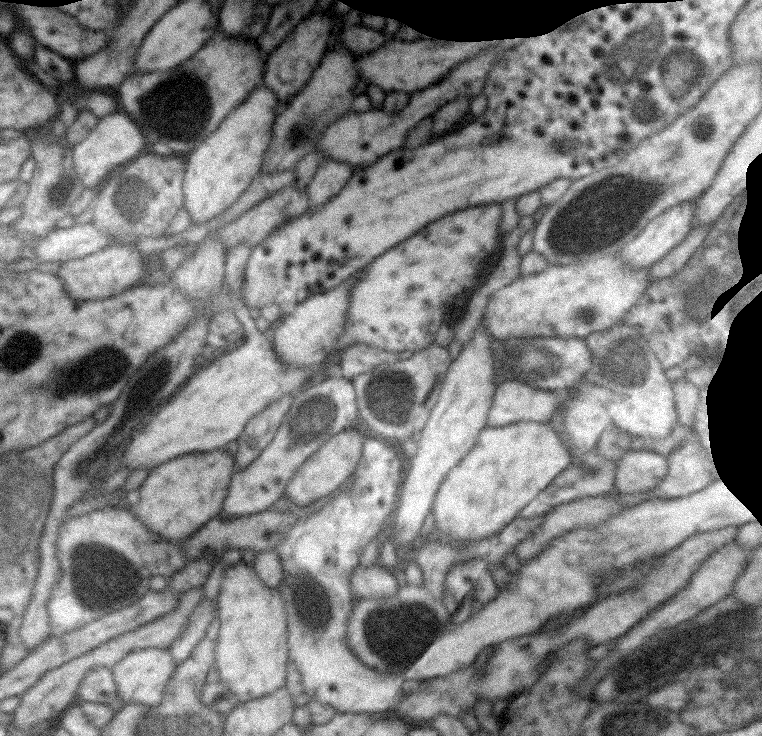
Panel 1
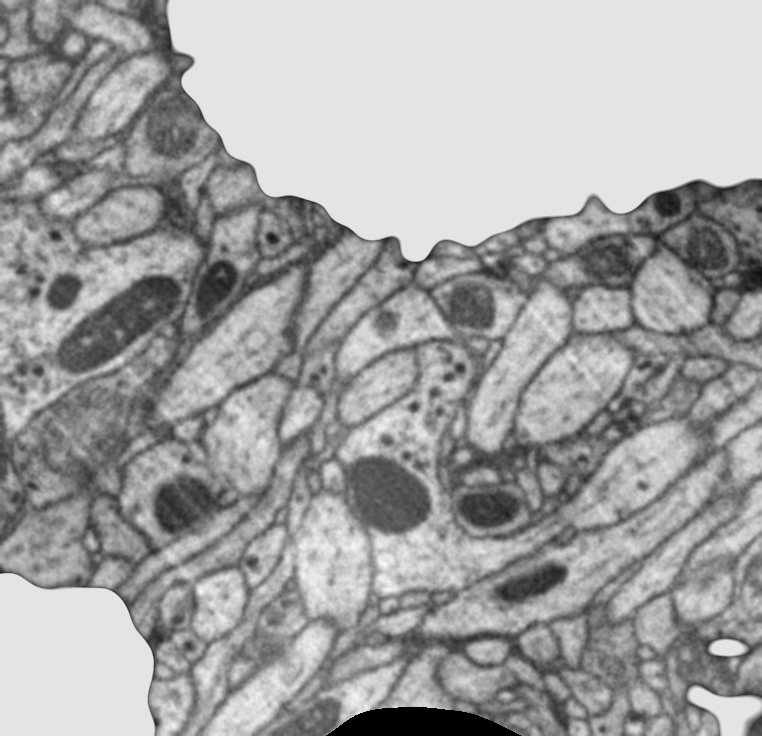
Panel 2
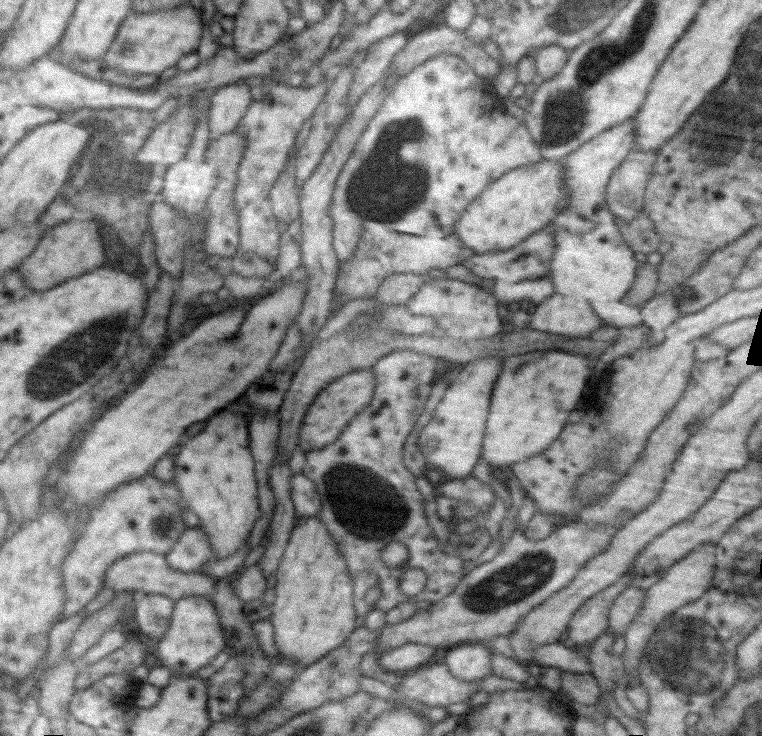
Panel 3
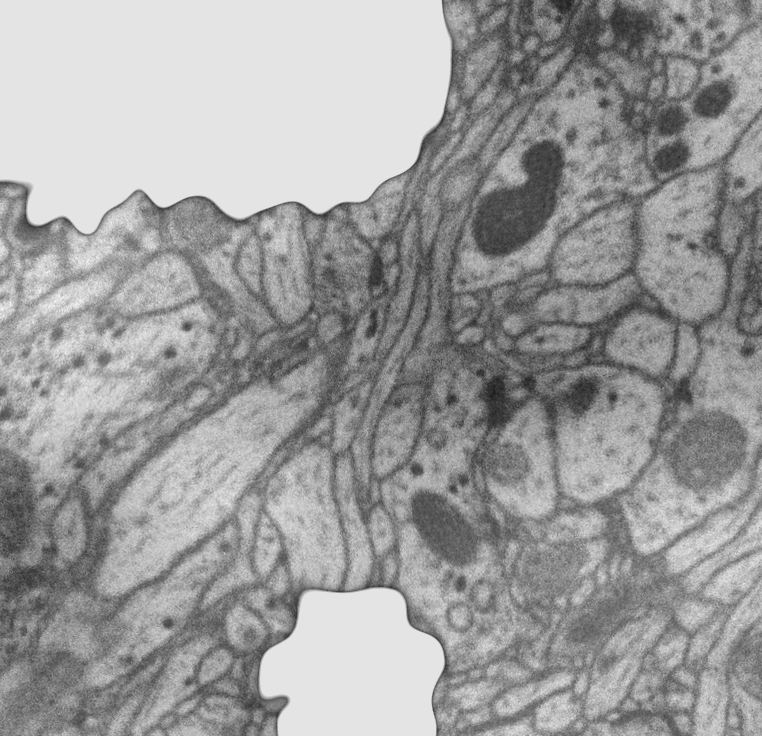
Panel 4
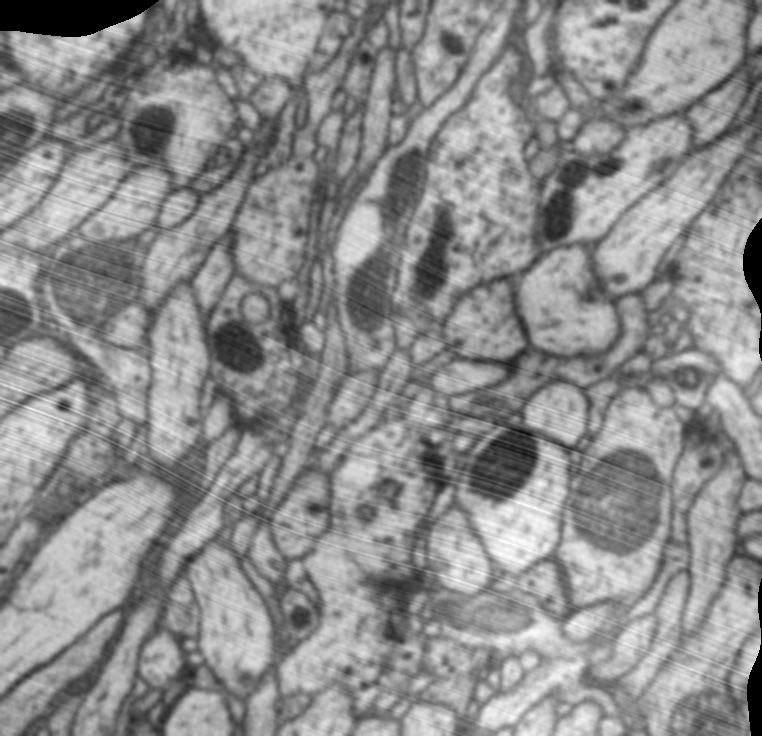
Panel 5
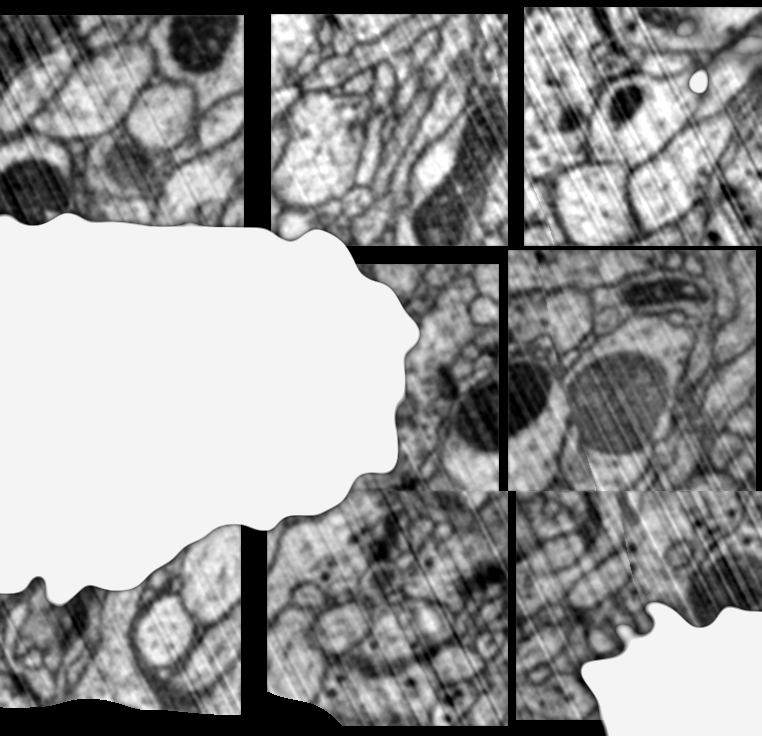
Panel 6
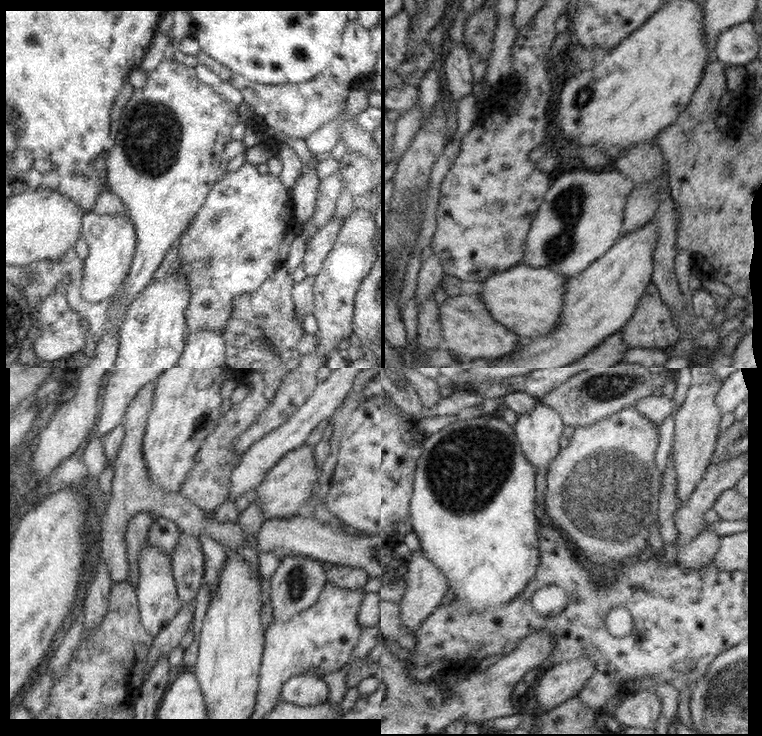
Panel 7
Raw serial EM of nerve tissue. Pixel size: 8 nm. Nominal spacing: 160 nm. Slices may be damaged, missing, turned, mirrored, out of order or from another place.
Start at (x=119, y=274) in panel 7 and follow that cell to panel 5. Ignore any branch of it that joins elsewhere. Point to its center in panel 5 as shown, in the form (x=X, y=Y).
(x=133, y=208)

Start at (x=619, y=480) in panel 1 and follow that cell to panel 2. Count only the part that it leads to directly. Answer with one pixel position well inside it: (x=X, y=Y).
(x=695, y=368)

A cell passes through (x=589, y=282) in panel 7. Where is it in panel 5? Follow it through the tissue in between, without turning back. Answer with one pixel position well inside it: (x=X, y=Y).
(x=626, y=259)

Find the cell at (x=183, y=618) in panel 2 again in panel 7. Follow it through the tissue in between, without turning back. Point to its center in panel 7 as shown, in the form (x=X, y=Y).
(x=157, y=597)

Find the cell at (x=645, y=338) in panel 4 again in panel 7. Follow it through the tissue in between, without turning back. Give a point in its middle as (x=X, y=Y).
(x=539, y=432)

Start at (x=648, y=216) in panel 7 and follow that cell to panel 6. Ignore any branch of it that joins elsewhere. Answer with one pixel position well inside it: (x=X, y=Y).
(x=732, y=69)

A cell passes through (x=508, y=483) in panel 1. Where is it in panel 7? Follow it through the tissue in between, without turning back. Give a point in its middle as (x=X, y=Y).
(x=473, y=506)

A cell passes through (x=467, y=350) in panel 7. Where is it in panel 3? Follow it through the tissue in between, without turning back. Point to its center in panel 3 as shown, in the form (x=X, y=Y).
(x=522, y=201)

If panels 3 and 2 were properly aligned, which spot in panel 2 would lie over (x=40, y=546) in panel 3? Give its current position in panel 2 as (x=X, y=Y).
(x=58, y=517)

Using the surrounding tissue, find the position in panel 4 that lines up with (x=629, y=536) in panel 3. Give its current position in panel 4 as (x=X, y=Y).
(x=725, y=555)

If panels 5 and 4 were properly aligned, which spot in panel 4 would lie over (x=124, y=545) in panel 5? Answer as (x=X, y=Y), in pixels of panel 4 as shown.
(x=203, y=485)

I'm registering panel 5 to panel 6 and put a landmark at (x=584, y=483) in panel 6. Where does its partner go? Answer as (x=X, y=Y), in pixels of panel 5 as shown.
(x=582, y=548)

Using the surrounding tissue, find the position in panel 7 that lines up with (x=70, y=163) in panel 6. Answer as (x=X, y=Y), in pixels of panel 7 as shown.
(x=36, y=289)

